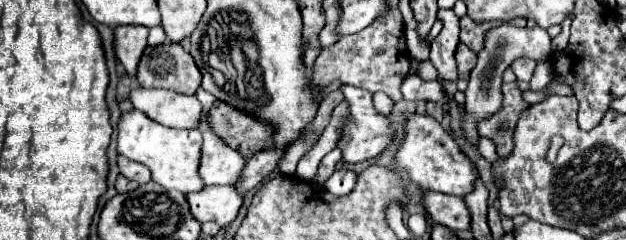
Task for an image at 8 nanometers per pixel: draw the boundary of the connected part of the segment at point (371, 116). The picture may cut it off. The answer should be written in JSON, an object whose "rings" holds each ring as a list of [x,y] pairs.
{"rings":[[[342,85],[340,89],[342,89],[346,101],[350,103],[350,119],[352,119],[344,127],[344,135],[338,143],[338,149],[342,149],[342,153],[344,153],[344,161],[360,163],[360,161],[368,161],[368,159],[378,157],[380,153],[384,153],[390,147],[390,143],[394,139],[394,131],[390,129],[390,119],[374,109],[372,93],[364,91],[364,89],[350,87],[350,85]]]}

